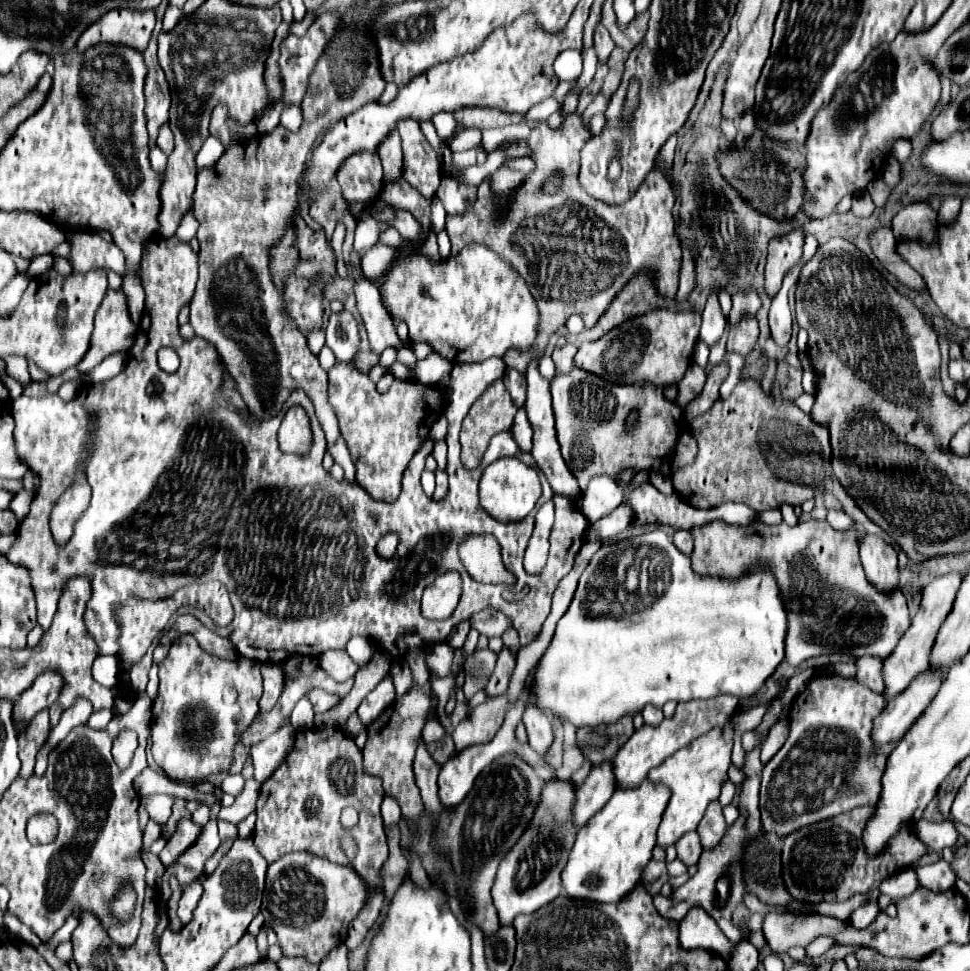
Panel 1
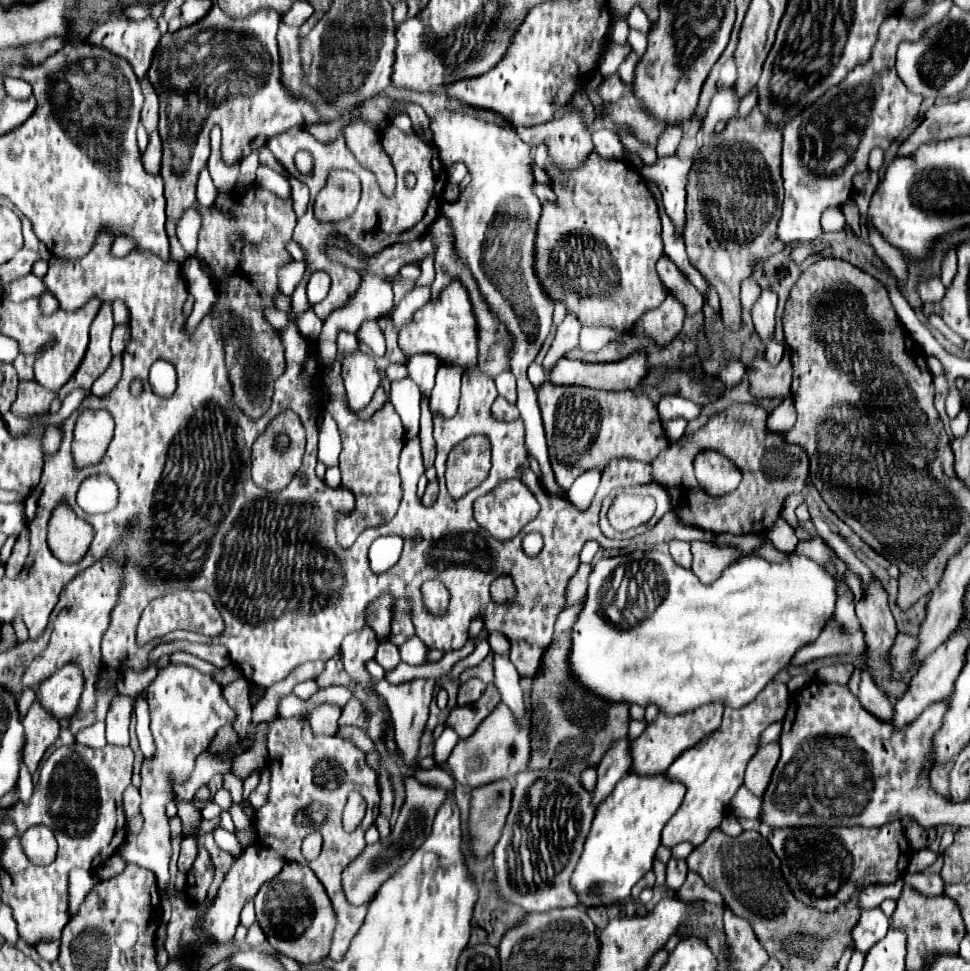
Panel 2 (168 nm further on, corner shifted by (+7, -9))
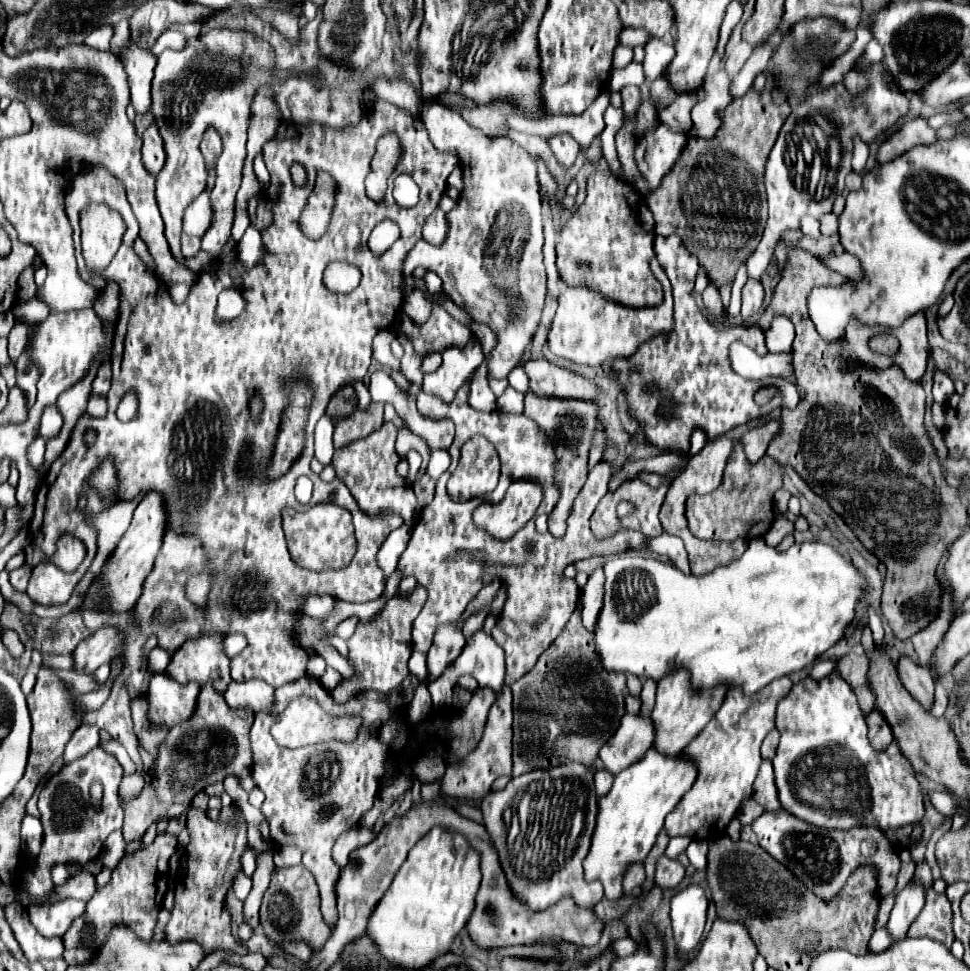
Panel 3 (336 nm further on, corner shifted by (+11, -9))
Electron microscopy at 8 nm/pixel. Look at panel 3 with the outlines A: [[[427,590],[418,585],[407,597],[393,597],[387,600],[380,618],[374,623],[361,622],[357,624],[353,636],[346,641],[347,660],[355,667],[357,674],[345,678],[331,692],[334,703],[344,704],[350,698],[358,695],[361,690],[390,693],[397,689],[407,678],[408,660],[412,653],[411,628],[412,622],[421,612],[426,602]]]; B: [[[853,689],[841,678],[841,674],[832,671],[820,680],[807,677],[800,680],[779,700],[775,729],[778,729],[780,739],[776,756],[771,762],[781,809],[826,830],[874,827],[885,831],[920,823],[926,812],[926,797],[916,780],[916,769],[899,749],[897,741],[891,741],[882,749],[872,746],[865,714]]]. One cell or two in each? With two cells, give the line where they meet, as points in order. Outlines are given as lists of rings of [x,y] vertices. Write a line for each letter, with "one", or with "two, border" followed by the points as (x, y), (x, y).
A: one
B: one

